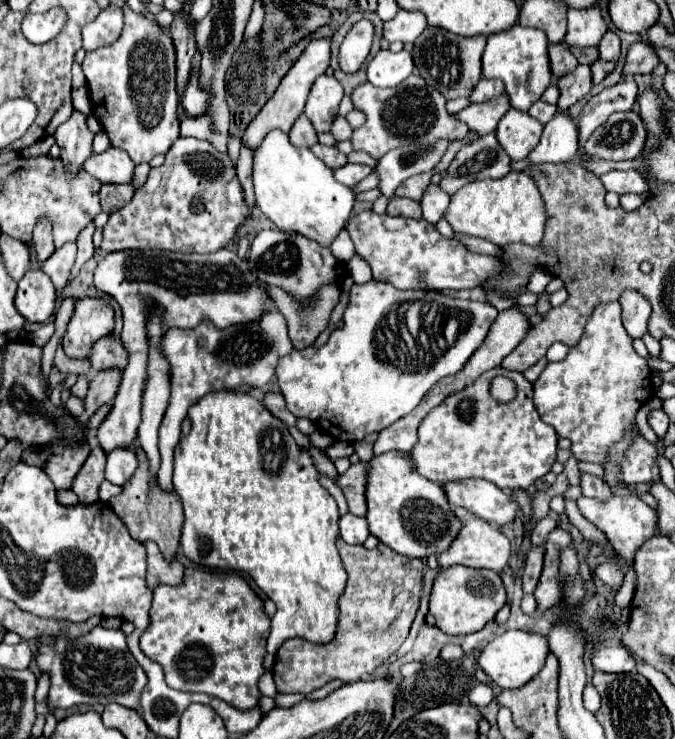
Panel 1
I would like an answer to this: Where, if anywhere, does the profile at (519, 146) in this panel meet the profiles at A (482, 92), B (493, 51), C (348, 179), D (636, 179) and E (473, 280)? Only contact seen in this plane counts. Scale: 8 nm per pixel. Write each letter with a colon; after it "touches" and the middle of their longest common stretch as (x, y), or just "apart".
A: apart
B: touches (519, 109)
C: apart
D: apart
E: apart

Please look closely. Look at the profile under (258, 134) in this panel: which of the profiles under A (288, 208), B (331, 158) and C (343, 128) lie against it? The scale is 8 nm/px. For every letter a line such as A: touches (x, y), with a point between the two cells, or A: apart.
A: touches (268, 134)
B: apart
C: apart

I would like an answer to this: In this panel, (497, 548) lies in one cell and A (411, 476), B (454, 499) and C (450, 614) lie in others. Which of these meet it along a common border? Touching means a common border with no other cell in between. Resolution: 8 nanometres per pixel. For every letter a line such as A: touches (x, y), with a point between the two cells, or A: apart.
A: touches (452, 540)
B: touches (484, 519)
C: touches (470, 567)

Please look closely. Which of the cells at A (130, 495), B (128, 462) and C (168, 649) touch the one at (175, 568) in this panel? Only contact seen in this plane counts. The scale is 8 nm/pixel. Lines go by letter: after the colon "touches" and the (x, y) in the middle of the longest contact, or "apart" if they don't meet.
A: touches (160, 551)
B: apart
C: touches (170, 584)

